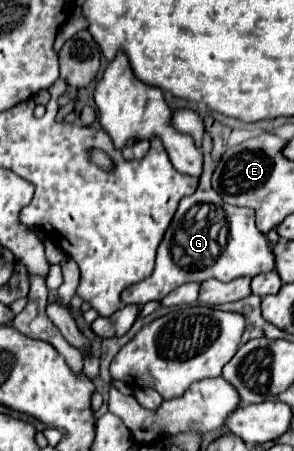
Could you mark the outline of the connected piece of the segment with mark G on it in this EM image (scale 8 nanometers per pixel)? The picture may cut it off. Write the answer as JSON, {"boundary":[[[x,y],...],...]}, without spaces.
{"boundary":[[[210,173],[200,179],[196,193],[184,197],[178,211],[158,247],[156,267],[152,275],[122,291],[122,303],[144,305],[154,299],[164,299],[176,287],[190,281],[206,281],[210,277],[220,281],[232,281],[236,277],[254,277],[274,269],[272,247],[262,231],[254,223],[254,211],[250,207],[232,207],[216,195],[210,187]]]}

